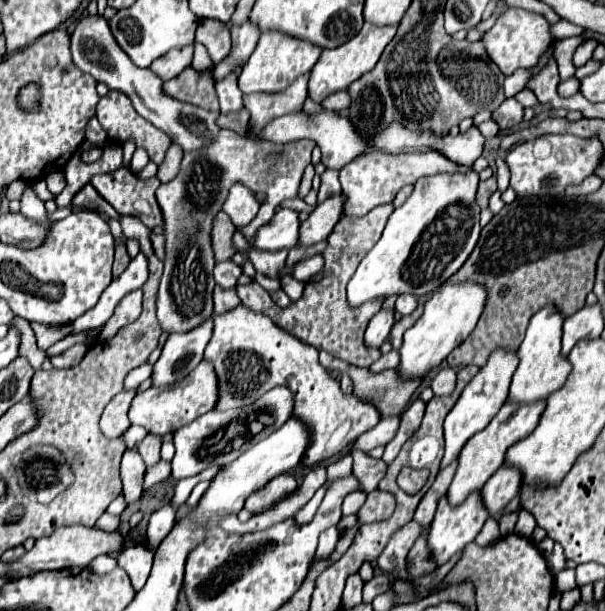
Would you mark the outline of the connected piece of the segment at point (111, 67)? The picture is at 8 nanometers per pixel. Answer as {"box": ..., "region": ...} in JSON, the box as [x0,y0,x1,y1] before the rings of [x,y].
{"box":[72,17,218,151],"region":[[[84,17],[76,31],[72,33],[72,57],[74,63],[90,73],[98,83],[108,85],[108,89],[116,89],[120,93],[124,93],[138,115],[142,115],[144,119],[148,119],[154,127],[162,129],[174,143],[178,143],[184,151],[194,151],[202,145],[206,145],[206,141],[210,141],[210,137],[218,135],[218,127],[214,125],[214,121],[218,119],[218,113],[194,107],[190,103],[178,101],[170,95],[164,93],[162,89],[162,79],[152,73],[150,69],[138,69],[130,57],[126,57],[126,53],[122,53],[120,45],[114,41],[110,27],[106,27],[106,19],[104,17]]]}

